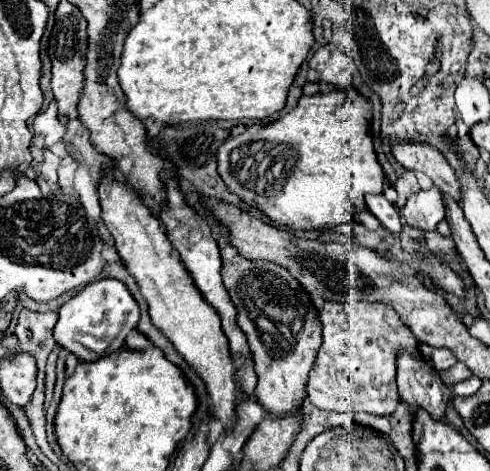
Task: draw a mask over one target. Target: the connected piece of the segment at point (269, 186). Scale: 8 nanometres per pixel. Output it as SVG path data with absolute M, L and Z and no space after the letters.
M334 89L330 93L302 95L298 105L278 121L272 121L268 125L252 125L242 135L222 143L218 149L218 173L230 193L238 195L250 207L260 209L276 225L296 231L332 229L340 223L350 221L354 213L365 210L364 195L374 193L366 195L368 209L388 231L398 233L402 227L398 209L384 195L376 195L382 191L384 171L376 159L376 151L372 145L372 135L368 127L370 117L372 105L354 89Z

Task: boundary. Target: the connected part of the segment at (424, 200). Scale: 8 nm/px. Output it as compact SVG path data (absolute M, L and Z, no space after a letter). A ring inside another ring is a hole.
M432 187L428 191L418 191L404 205L404 221L420 231L434 231L434 227L444 219L446 207L442 203L442 193Z

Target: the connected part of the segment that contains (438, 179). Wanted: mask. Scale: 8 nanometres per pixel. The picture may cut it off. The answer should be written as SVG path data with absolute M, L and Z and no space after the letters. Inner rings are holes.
M400 141L394 145L392 153L406 169L426 173L442 193L450 195L454 201L460 203L460 185L456 181L454 169L436 147L432 149L426 143Z

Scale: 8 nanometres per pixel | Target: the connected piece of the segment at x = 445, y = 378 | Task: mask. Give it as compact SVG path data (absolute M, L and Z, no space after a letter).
M457 362L451 368L440 372L440 378L447 386L453 386L471 376L473 376L472 371L462 362Z

